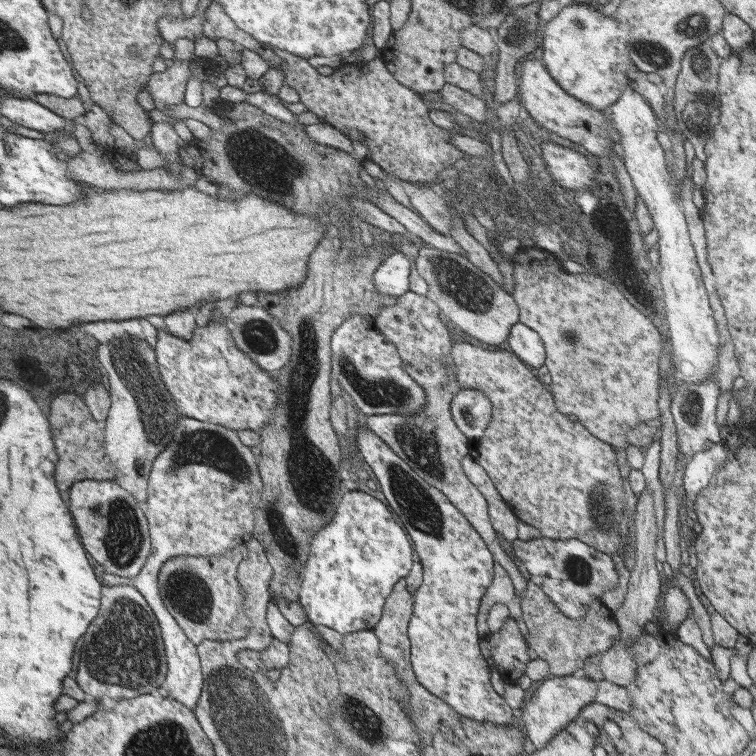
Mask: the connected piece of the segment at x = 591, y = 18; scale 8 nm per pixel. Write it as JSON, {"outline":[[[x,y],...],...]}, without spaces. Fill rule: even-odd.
{"outline":[[[573,3],[561,9],[551,21],[541,23],[541,62],[565,92],[602,111],[605,118],[610,119],[610,107],[627,88],[629,78],[609,74],[625,74],[627,70],[634,70],[636,66],[630,56],[627,56],[625,44],[603,42],[625,42],[625,38],[627,26],[621,30],[617,20],[603,16],[600,9],[590,7],[586,3]]]}

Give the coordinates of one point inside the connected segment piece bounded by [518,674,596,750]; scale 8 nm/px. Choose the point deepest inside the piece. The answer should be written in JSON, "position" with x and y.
{"position":[553,702]}

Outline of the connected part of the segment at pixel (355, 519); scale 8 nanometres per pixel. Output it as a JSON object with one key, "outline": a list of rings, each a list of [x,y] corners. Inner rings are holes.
{"outline":[[[346,491],[339,498],[329,526],[315,532],[311,539],[305,568],[299,574],[301,585],[298,602],[304,606],[311,624],[327,626],[339,634],[372,630],[377,624],[385,598],[397,580],[411,570],[413,556],[408,534],[401,526],[397,526],[391,512],[383,502],[363,491]]]}

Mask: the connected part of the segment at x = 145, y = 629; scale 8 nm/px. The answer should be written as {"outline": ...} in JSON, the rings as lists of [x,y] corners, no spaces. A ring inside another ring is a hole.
{"outline":[[[133,584],[103,585],[103,590],[105,610],[101,610],[101,618],[93,622],[89,634],[85,634],[83,656],[75,679],[78,686],[87,697],[94,699],[108,696],[118,700],[155,693],[166,682],[169,672],[165,641],[157,615]]]}

